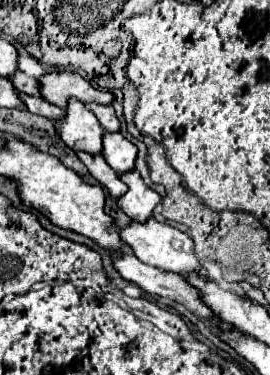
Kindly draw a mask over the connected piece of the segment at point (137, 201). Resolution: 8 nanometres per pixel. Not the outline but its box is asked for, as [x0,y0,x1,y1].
[117,170,161,222]

